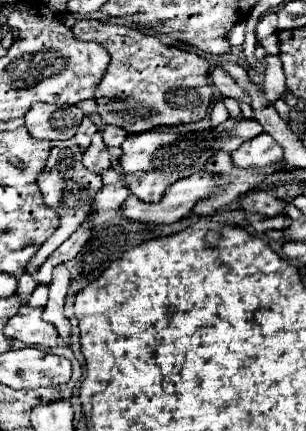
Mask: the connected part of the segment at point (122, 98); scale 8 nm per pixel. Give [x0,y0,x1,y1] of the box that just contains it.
[72,19,214,133]

